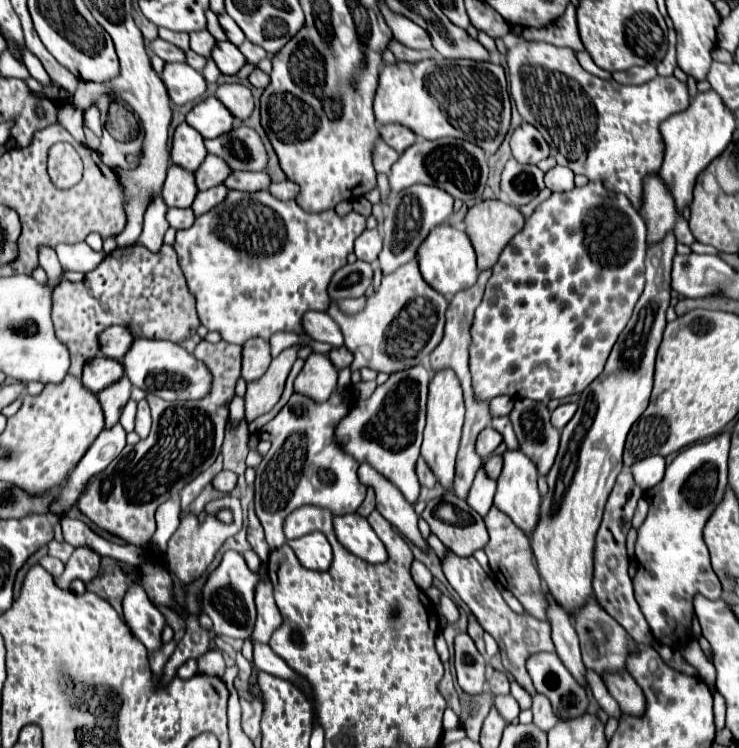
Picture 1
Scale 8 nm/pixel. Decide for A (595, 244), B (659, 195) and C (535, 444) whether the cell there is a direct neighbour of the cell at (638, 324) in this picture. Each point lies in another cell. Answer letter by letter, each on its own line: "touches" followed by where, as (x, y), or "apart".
A: touches (629, 318)
B: touches (664, 235)
C: touches (556, 453)

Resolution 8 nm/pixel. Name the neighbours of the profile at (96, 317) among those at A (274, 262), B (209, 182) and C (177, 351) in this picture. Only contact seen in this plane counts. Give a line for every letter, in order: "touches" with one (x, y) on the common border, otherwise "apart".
A: touches (187, 283)
B: apart
C: touches (158, 339)

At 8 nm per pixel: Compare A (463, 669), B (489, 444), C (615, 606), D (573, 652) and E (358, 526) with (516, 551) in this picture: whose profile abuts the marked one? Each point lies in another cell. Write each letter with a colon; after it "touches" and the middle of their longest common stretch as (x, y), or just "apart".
A: apart
B: apart
C: apart
D: touches (545, 606)
E: apart

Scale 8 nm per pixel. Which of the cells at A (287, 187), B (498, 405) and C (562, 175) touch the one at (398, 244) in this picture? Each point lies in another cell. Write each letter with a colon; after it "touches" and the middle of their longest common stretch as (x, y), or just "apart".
A: apart
B: apart
C: apart

